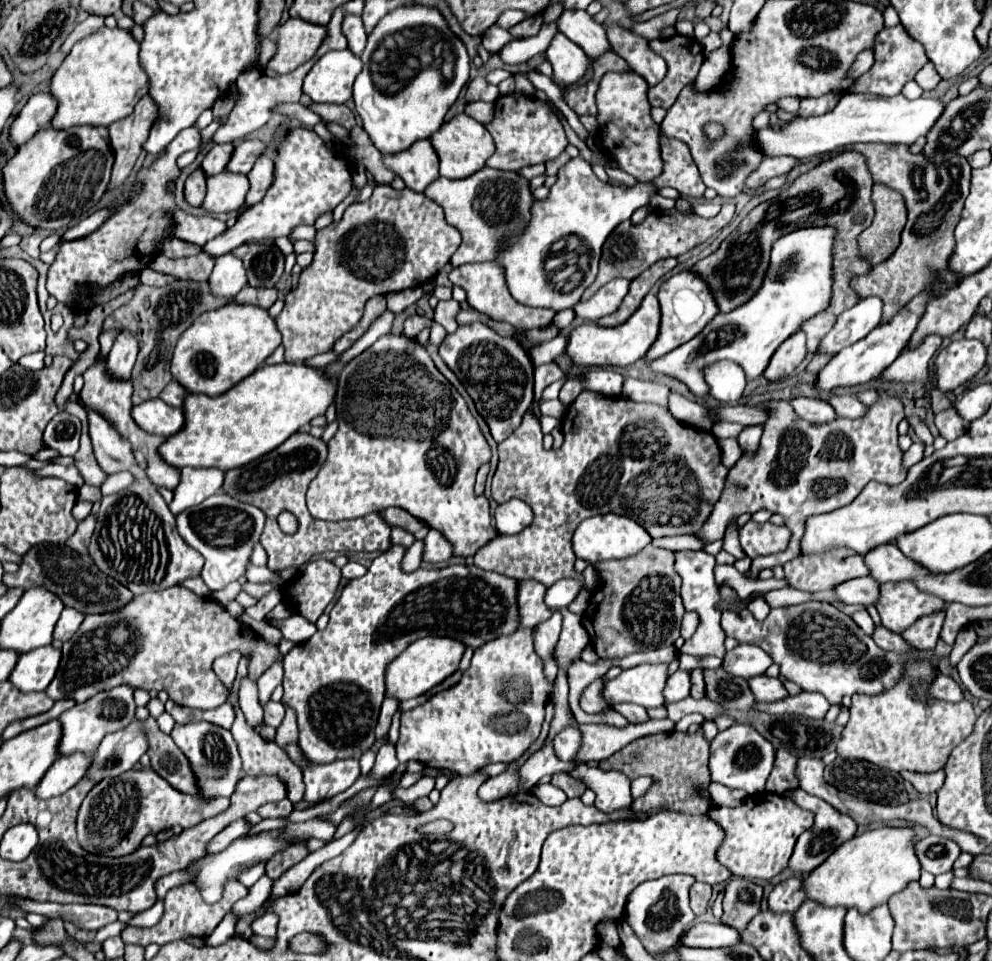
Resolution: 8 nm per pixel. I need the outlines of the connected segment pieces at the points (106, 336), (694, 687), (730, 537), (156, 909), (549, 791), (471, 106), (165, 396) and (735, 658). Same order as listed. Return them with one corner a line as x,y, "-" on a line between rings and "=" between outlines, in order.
119,330
102,331
98,340
100,343
100,355
102,359
107,360
108,354
114,343
116,336
120,333
=
693,669
691,671
691,697
701,699
703,697
703,669
=
733,523
729,525
729,529
727,529
725,537
723,537
723,549
725,549
727,553
731,553
735,559
743,559
743,557
745,557
743,549
741,549
741,545
739,545
737,529
735,529
735,525
733,525
=
157,901
151,909
137,913
137,915
129,921
129,925
137,925
137,927
151,927
151,925
155,925
155,923
161,919
161,915
163,915
163,901
=
547,783
547,785
535,785
533,787
533,795
541,803
545,803
545,805
561,805
567,799
567,795
559,787
555,787
551,783
=
475,101
475,103
467,103
465,113
471,115
473,119
481,117
481,123
489,123
493,117
493,103
485,103
485,101
=
171,381
159,395
159,399
163,399
167,405
171,407
181,407
183,405
183,399
185,399
187,391
177,383
177,381
=
737,645
733,651
727,651
723,669
735,677
751,679
755,675
763,675
771,663
771,657
757,645

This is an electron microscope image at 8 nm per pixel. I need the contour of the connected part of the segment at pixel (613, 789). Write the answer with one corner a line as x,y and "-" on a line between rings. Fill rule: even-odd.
579,765
573,773
583,773
583,777
587,777
587,781
591,781
591,785
587,785
589,789
595,791
597,799
595,799
595,807
603,813
615,813
621,809
631,807
633,797
631,797
631,787
627,777
623,777
623,773
615,773
615,771
603,771
597,765

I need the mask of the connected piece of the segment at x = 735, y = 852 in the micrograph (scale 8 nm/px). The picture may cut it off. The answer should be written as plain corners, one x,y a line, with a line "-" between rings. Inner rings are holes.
757,793
755,797
747,797
741,807
715,807
709,809
707,815
727,831
727,837
717,853
719,863
723,863
733,875
749,879
771,879
783,871
797,837
811,829
815,819
811,811
805,811
787,797
773,793

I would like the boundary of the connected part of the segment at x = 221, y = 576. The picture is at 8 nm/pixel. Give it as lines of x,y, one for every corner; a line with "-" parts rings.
217,493
207,501
181,511
175,519
179,535
187,541
187,545
197,549
205,557
201,579
211,591
217,591
245,575
253,547
259,543
259,535
263,531
267,515
255,505
237,501
229,493

